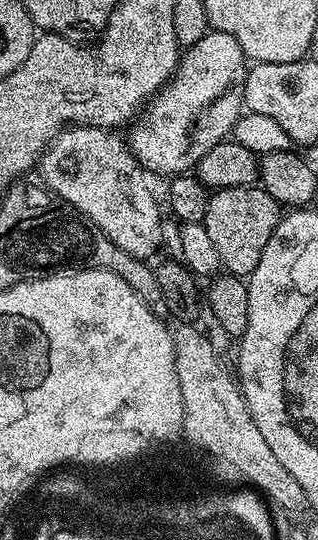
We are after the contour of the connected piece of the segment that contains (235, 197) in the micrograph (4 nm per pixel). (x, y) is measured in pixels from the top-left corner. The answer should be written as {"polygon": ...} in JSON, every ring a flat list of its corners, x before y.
{"polygon":[[261,185,241,186,240,188,224,188,210,194,206,215,202,225,208,228,208,237,216,248,216,256,222,261,221,269,227,275,248,276,260,264,260,256,264,256,264,247,272,240,272,232,276,232,278,221,284,216,283,207,279,206]]}

